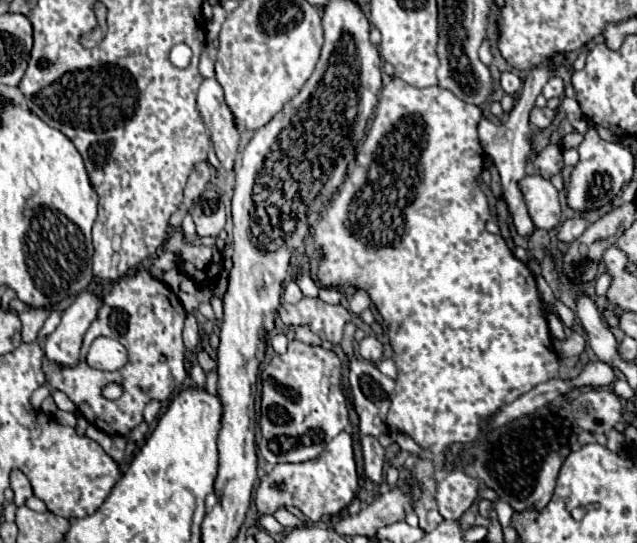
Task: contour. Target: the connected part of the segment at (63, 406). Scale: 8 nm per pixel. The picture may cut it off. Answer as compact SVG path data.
M53 391L51 395L53 395L53 399L55 399L55 405L57 405L61 411L69 411L69 413L75 413L75 411L77 411L77 407L73 405L73 401L71 401L63 391Z

